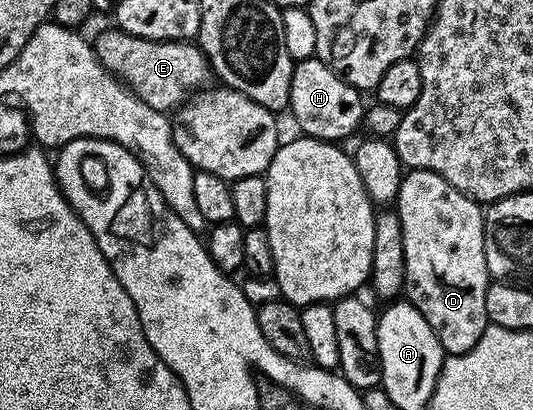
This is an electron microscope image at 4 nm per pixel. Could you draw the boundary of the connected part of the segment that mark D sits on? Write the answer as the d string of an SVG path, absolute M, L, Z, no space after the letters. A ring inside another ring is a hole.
M409 170L403 176L400 183L400 191L394 200L394 209L400 215L402 221L402 253L404 254L404 290L407 302L414 305L414 309L418 309L418 313L422 313L422 317L426 317L426 321L430 321L430 325L434 329L434 333L438 337L438 341L444 346L448 355L461 355L470 349L474 349L474 345L478 345L478 341L482 337L482 333L488 328L488 314L486 313L486 289L490 282L490 276L486 269L486 253L484 252L484 211L481 204L475 199L470 198L466 193L462 193L458 189L454 189L454 185L450 185L450 181L446 181L438 173L433 171L413 171Z

